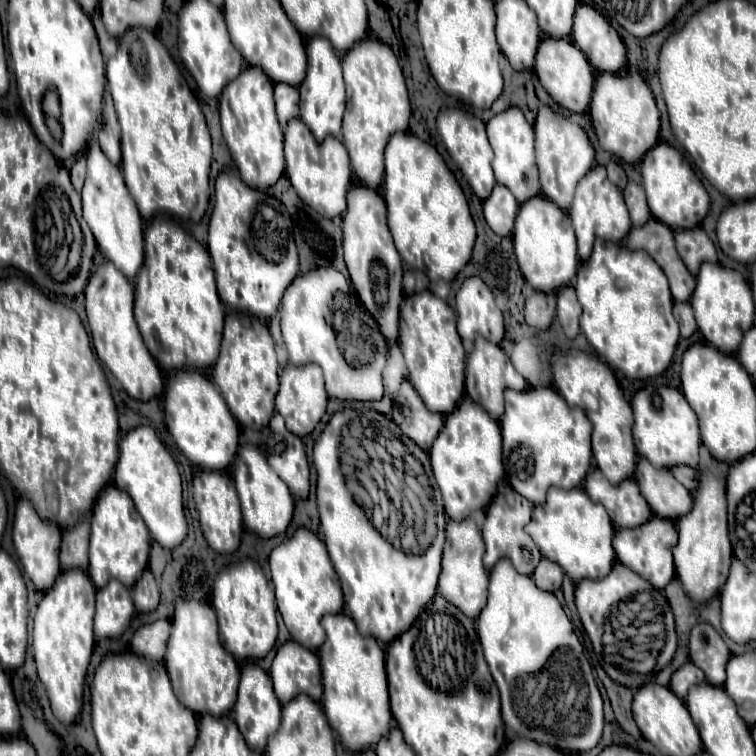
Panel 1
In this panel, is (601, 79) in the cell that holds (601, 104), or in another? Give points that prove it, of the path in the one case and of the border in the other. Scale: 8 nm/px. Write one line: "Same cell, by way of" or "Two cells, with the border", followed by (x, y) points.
Same cell, by way of (602, 92)

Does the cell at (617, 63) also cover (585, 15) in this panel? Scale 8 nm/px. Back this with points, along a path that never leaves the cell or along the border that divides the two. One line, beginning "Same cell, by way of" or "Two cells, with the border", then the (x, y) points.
Same cell, by way of (604, 40)

